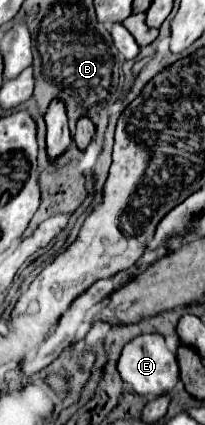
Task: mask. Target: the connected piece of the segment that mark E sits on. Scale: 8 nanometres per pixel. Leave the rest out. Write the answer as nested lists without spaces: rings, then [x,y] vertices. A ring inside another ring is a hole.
[[[149,333],[149,335],[139,335],[133,341],[129,341],[121,357],[117,361],[117,371],[121,373],[121,379],[129,383],[137,393],[141,395],[161,395],[161,393],[171,393],[173,387],[179,381],[179,365],[177,357],[167,349],[163,335],[159,333]]]

